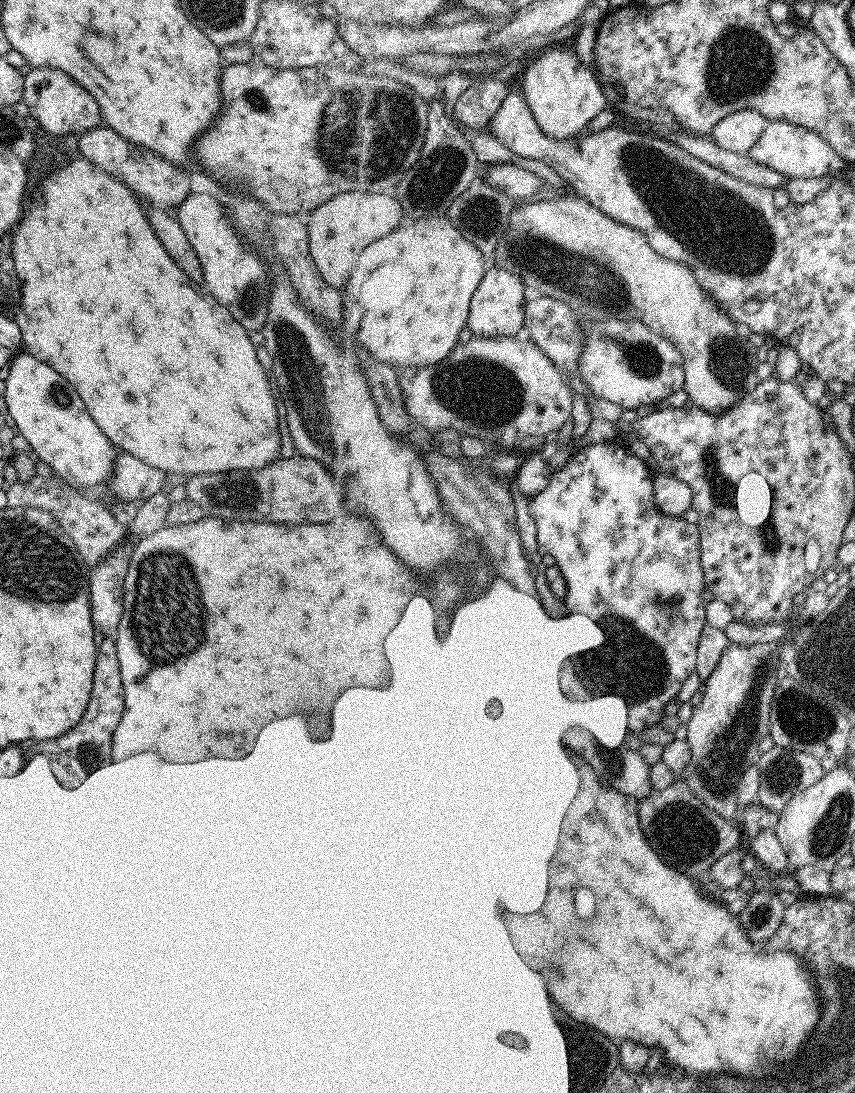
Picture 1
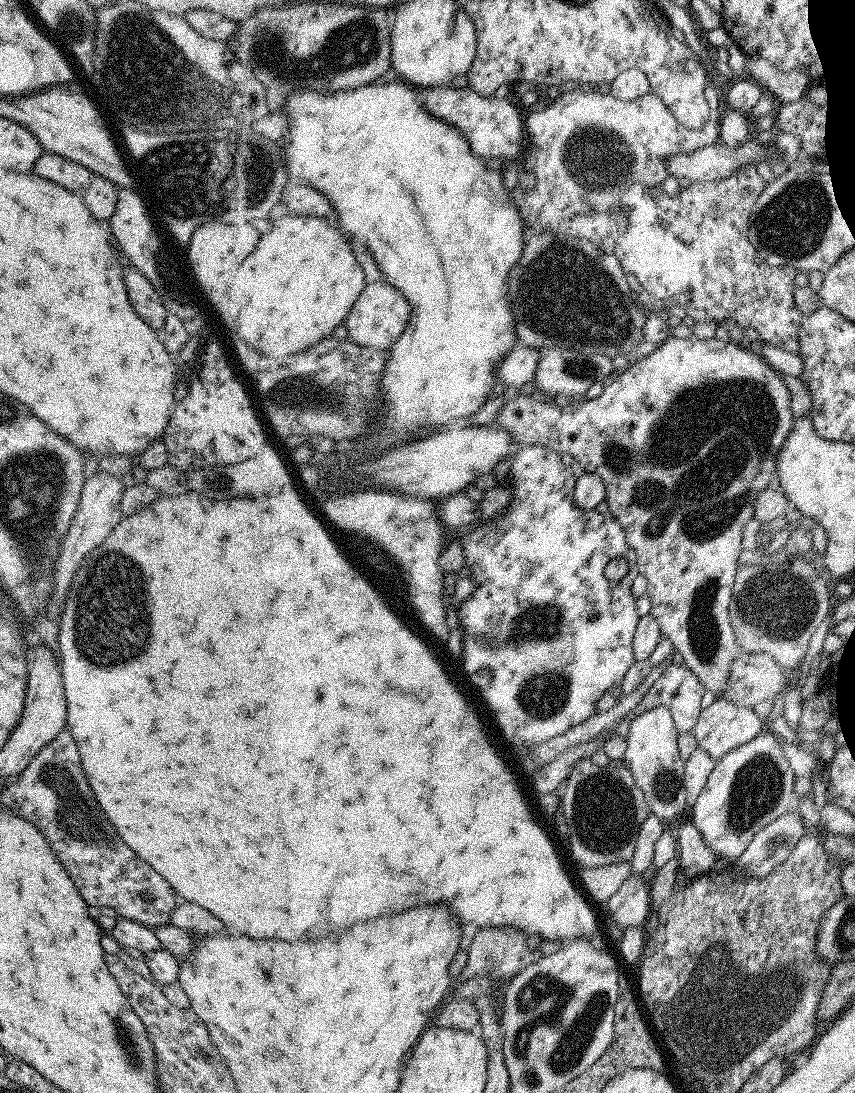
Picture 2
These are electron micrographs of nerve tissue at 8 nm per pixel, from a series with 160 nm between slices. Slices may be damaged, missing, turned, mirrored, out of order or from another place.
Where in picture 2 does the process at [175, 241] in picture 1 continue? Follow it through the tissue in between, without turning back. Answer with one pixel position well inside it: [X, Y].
[144, 301]

